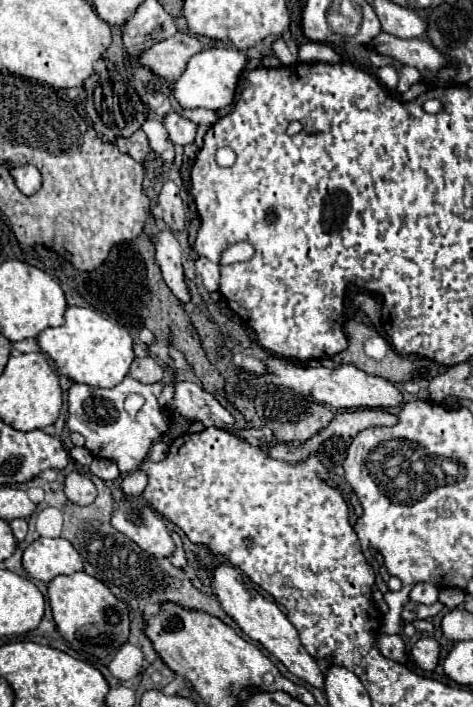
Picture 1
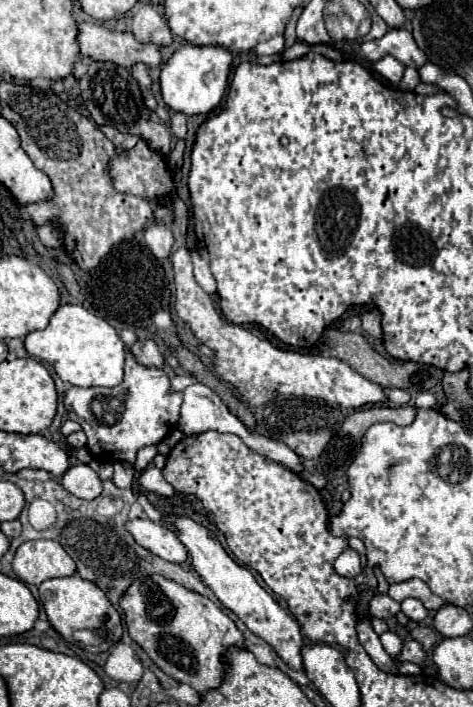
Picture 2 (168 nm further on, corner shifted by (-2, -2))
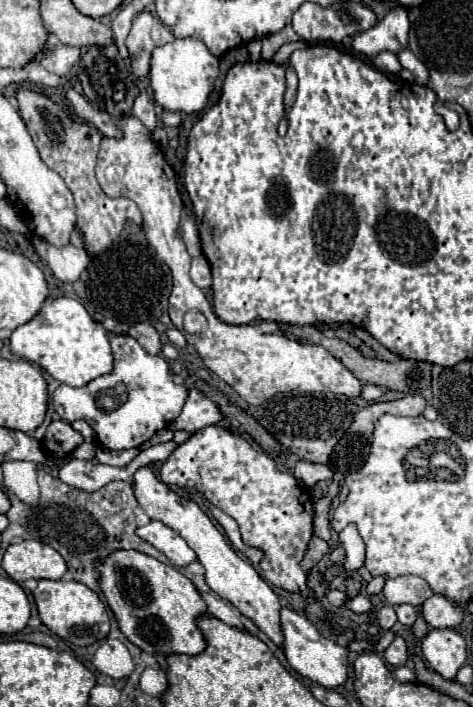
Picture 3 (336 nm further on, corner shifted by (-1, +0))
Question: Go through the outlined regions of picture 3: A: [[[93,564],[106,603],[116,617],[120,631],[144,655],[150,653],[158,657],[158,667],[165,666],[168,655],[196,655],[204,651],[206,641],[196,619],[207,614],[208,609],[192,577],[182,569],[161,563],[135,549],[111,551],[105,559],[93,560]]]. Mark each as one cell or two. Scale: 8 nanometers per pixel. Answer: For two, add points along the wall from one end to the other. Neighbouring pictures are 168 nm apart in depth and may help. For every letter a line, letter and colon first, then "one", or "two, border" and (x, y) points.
A: one

